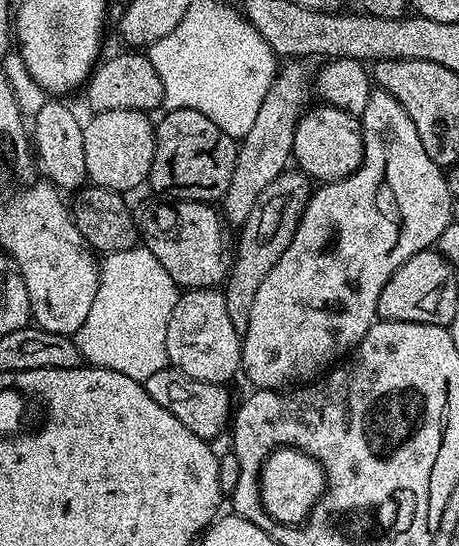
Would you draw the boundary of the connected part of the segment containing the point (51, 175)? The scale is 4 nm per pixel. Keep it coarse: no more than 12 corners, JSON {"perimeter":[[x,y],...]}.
{"perimeter":[[47,98],[33,117],[33,156],[60,193],[88,183],[84,121]]}

